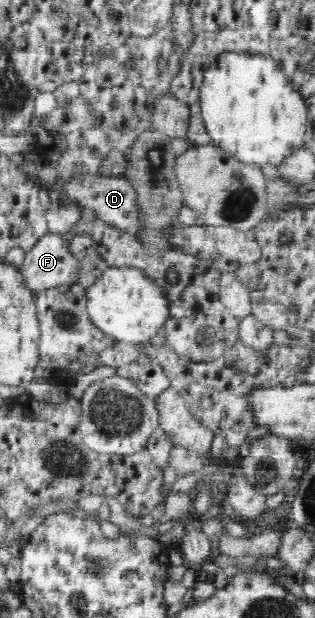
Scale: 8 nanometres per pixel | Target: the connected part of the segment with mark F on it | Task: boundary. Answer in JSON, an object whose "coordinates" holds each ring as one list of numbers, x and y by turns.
{"coordinates":[[47,233,40,238,28,252,22,264,18,264,17,270,24,281,24,287,32,293,33,296,48,288,56,288,63,285,70,285,76,282,80,265,79,262,70,255,68,251,69,242,64,241,62,236,53,233]]}

